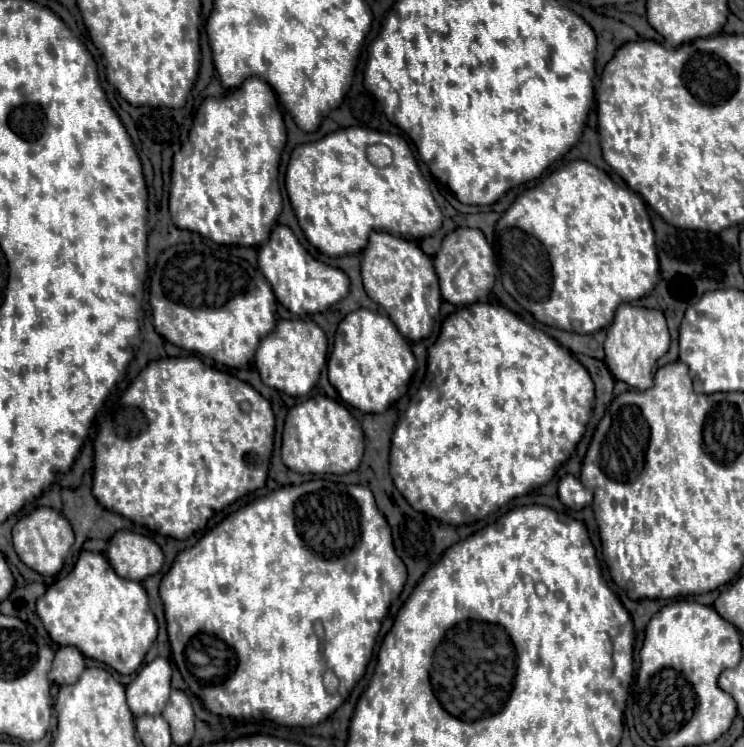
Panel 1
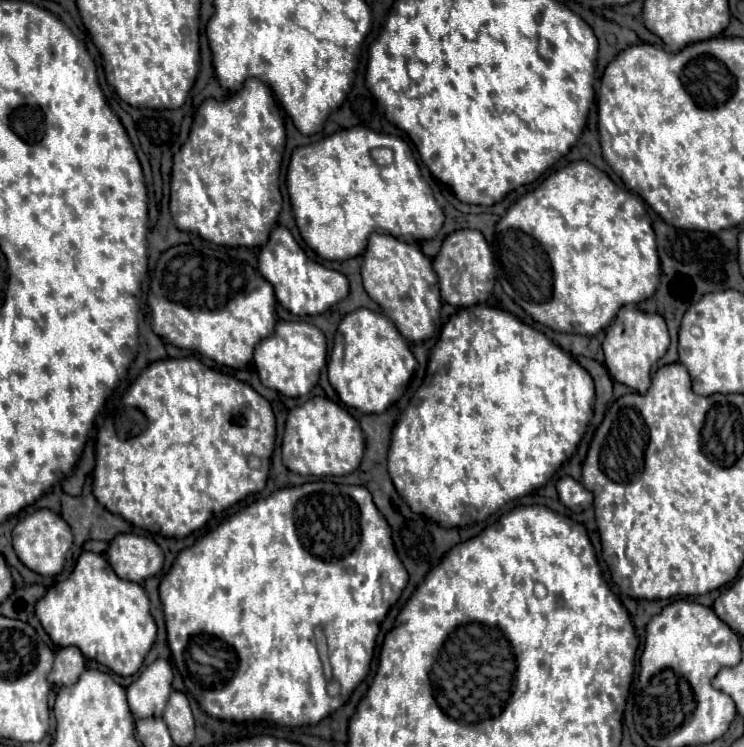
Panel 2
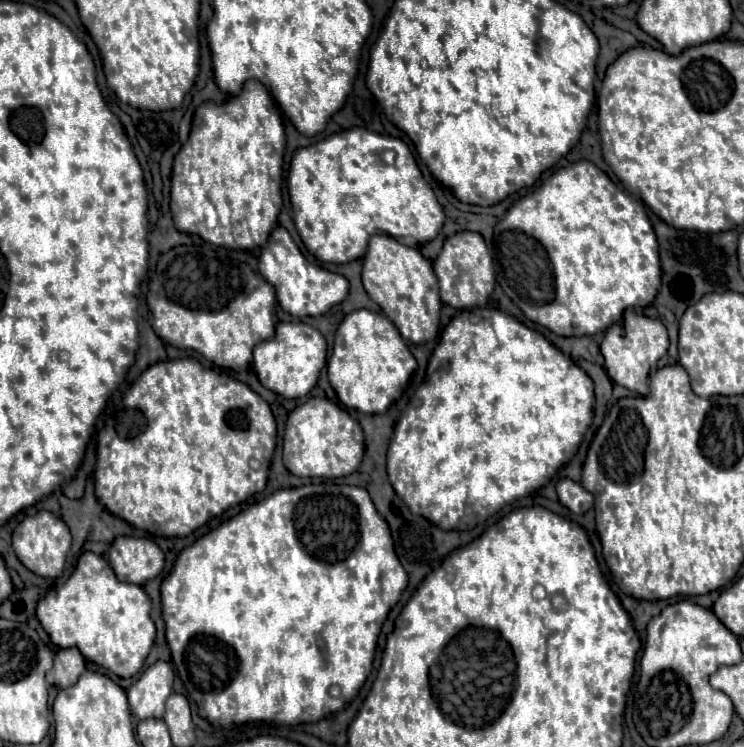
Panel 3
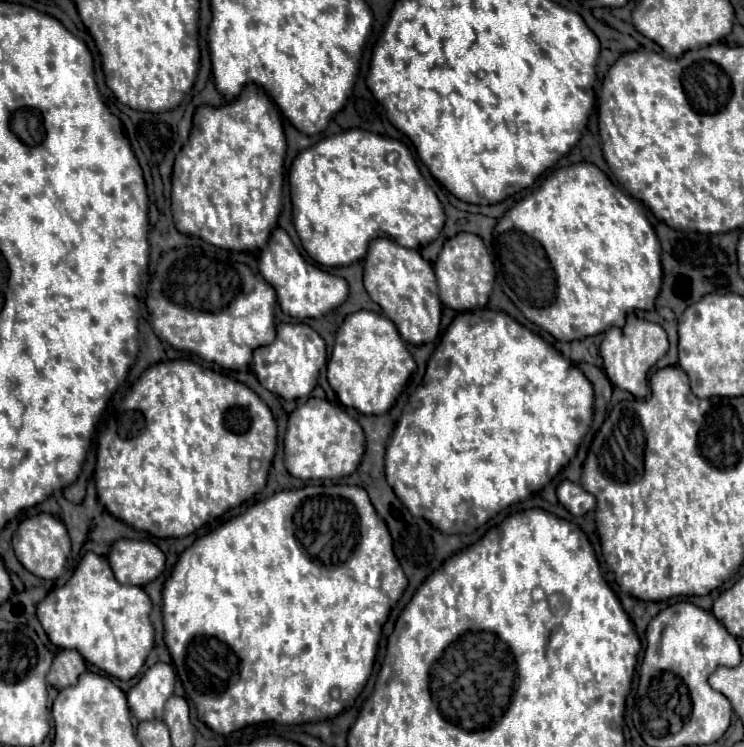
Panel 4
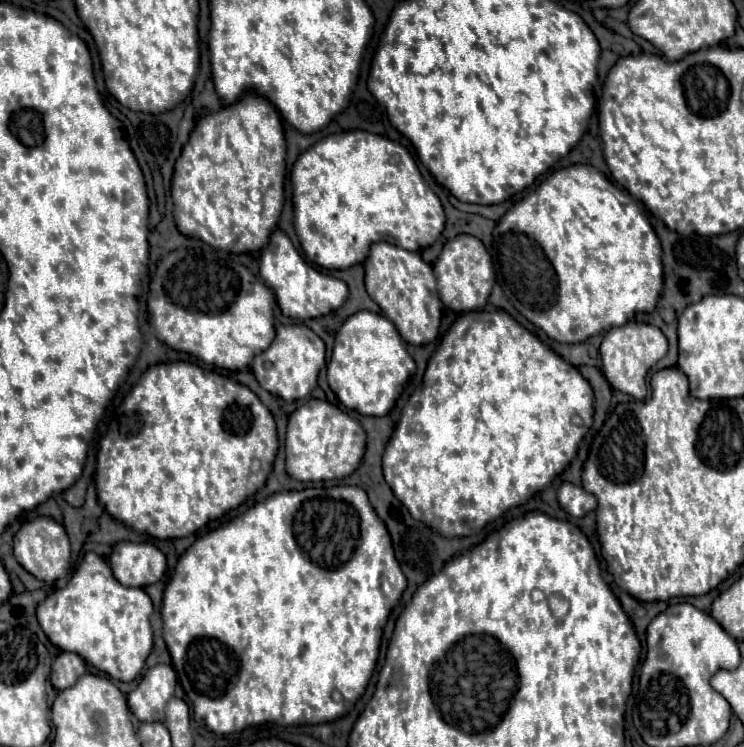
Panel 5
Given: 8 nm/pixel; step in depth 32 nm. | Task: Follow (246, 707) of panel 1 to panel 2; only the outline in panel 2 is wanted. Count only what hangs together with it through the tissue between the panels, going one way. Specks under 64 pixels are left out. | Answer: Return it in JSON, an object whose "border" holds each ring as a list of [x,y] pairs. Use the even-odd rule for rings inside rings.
{"border":[[[316,480],[316,482],[306,482],[302,486],[280,488],[270,496],[252,502],[238,514],[223,520],[218,528],[202,536],[194,546],[182,550],[176,556],[170,572],[160,582],[160,600],[164,606],[167,640],[172,650],[172,660],[178,672],[182,674],[188,692],[198,700],[200,708],[206,714],[236,722],[268,720],[284,726],[310,726],[324,720],[328,712],[338,710],[350,698],[352,690],[364,680],[370,668],[380,624],[394,602],[400,598],[406,582],[408,582],[408,572],[400,562],[400,558],[396,556],[388,522],[374,506],[368,488]]]}

